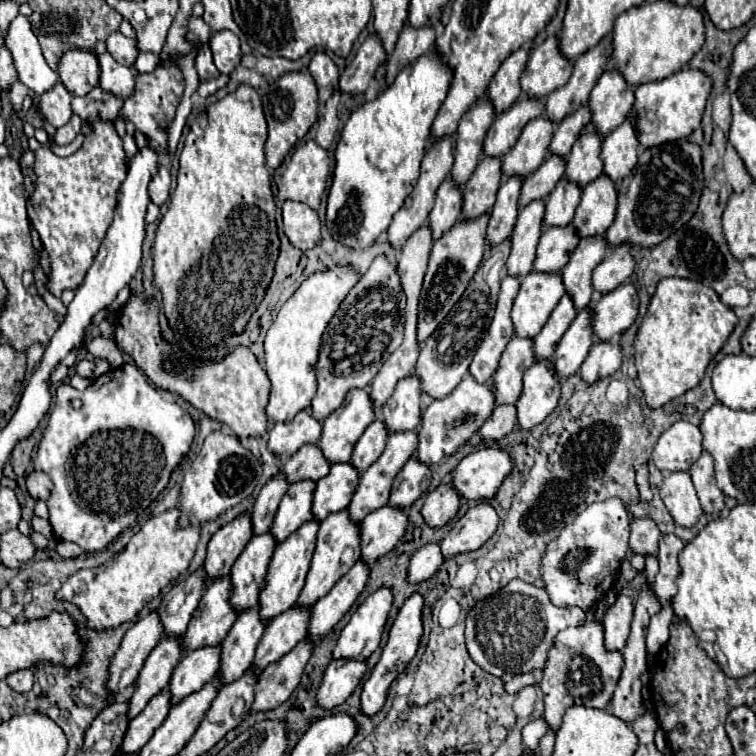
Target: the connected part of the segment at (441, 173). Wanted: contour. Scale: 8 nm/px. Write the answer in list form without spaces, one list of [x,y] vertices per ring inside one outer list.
[[[442,137],[438,141],[434,141],[432,149],[424,155],[422,159],[422,167],[420,167],[420,179],[416,183],[416,187],[412,189],[412,193],[406,197],[402,209],[394,215],[394,221],[392,225],[388,227],[388,243],[394,247],[394,249],[402,249],[406,239],[418,231],[418,227],[424,227],[426,225],[426,219],[428,219],[428,213],[432,211],[432,205],[434,205],[434,195],[436,195],[436,189],[440,187],[440,183],[448,177],[450,169],[452,169],[452,163],[454,163],[454,157],[452,157],[452,139],[450,137]]]

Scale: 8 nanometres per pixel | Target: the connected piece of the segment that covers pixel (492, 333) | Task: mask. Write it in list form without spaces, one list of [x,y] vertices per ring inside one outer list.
[[[506,275],[502,279],[492,325],[470,363],[470,375],[474,375],[474,379],[478,379],[478,383],[486,383],[492,377],[504,347],[508,345],[508,341],[514,335],[512,321],[510,321],[510,309],[518,295],[518,287],[520,287],[520,283],[516,277]]]

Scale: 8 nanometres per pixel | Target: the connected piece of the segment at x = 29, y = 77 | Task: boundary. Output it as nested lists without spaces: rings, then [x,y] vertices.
[[[18,15],[10,23],[4,41],[6,41],[6,49],[12,55],[14,69],[18,71],[18,79],[26,87],[30,87],[36,95],[42,95],[58,81],[58,73],[52,71],[42,57],[38,39],[26,15]]]

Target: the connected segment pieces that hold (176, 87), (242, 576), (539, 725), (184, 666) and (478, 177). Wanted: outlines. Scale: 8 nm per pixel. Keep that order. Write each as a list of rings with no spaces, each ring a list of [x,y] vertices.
[[[158,65],[152,73],[146,73],[146,75],[136,73],[136,89],[134,89],[134,95],[130,95],[124,101],[122,115],[124,115],[124,119],[132,121],[136,125],[136,129],[142,131],[150,139],[152,147],[166,151],[168,125],[174,119],[174,113],[182,99],[182,93],[184,93],[184,77],[182,77],[182,71],[174,65],[172,67]]]
[[[270,533],[256,535],[250,539],[242,555],[234,561],[234,567],[230,571],[230,605],[234,607],[236,615],[242,615],[242,611],[248,611],[258,603],[258,593],[264,585],[266,567],[270,561],[270,555],[274,553],[276,541]]]
[[[542,717],[530,721],[530,723],[522,729],[522,739],[524,739],[524,745],[526,745],[526,753],[528,753],[528,755],[536,753],[538,741],[540,741],[540,737],[542,737],[546,731],[548,731],[548,725],[546,725],[546,721],[544,721]]]
[[[220,645],[188,651],[170,677],[170,703],[178,705],[186,695],[200,691],[218,671]]]
[[[484,157],[478,163],[474,175],[462,187],[464,203],[462,203],[460,221],[478,219],[484,213],[490,213],[496,201],[496,191],[500,187],[500,181],[502,181],[500,159]]]

